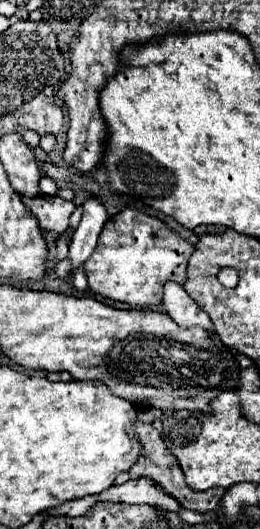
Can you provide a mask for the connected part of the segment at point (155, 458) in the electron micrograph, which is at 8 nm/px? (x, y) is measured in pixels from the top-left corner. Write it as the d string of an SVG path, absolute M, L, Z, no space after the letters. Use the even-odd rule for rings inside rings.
M137 422L137 436L141 438L141 444L143 444L143 450L137 458L137 462L133 465L128 473L131 479L138 478L151 478L153 482L157 482L167 494L175 496L185 508L189 510L197 510L197 512L207 512L207 510L217 510L219 508L219 500L223 496L223 488L211 488L211 490L203 490L203 492L195 492L191 490L187 484L185 484L185 476L181 474L181 468L179 464L175 464L173 456L167 454L167 448L165 448L165 442L161 440L161 434L153 428L153 426L145 426L141 422Z

